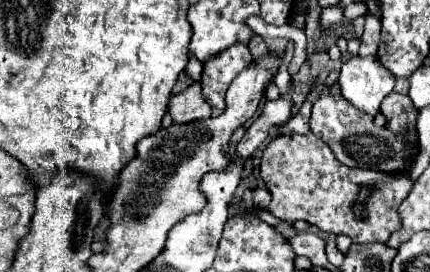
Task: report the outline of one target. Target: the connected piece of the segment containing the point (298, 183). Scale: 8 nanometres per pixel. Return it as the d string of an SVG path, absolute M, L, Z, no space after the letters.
M278 135L260 159L260 177L272 195L268 211L286 221L298 219L332 235L348 235L354 243L386 243L388 235L400 227L398 205L412 189L404 175L388 175L370 169L342 167L334 153L316 135Z

